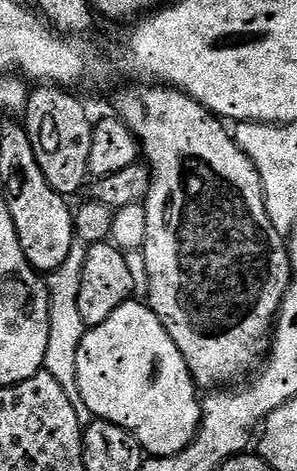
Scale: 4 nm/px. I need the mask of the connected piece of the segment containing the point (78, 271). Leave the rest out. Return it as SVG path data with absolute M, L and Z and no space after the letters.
M78 237L73 238L70 245L70 256L66 257L66 261L58 269L49 272L45 280L48 287L48 304L50 305L50 339L47 342L44 369L51 373L51 376L66 391L82 429L89 427L95 419L95 415L90 412L86 402L82 401L81 391L77 383L78 345L81 344L87 331L78 308L78 292L81 288L86 253L90 247L91 244L87 241Z

